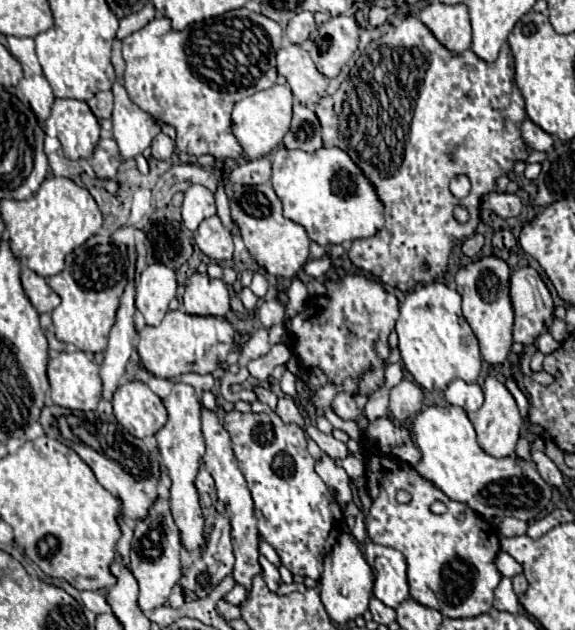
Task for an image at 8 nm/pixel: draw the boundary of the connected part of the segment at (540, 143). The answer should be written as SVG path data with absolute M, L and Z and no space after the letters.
M528 117L522 123L522 139L534 151L550 151L552 149L552 137L544 129L540 129L536 123L532 123Z

